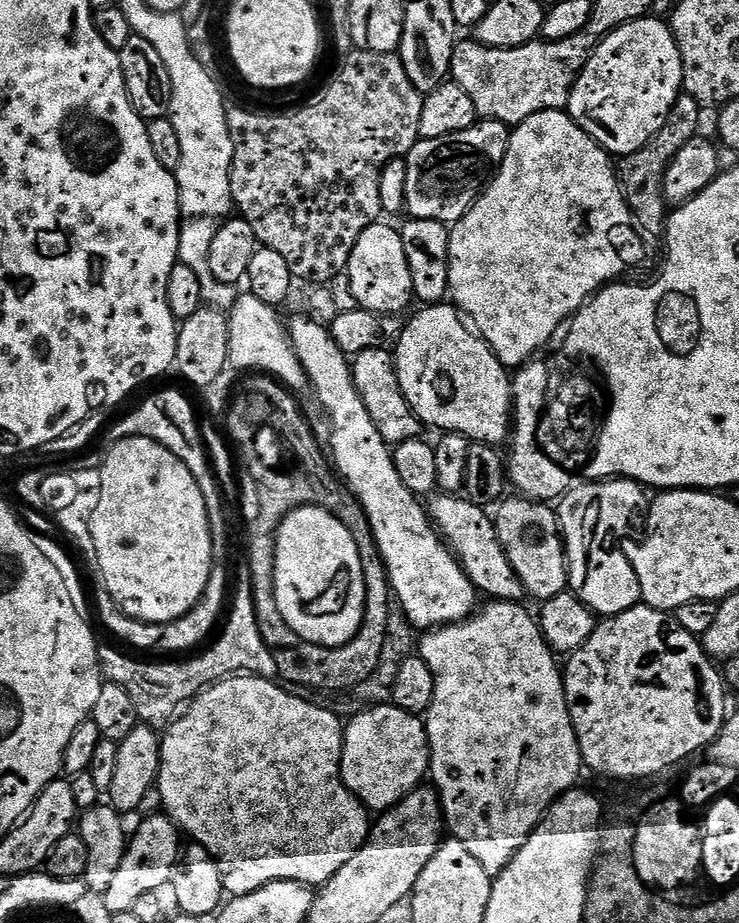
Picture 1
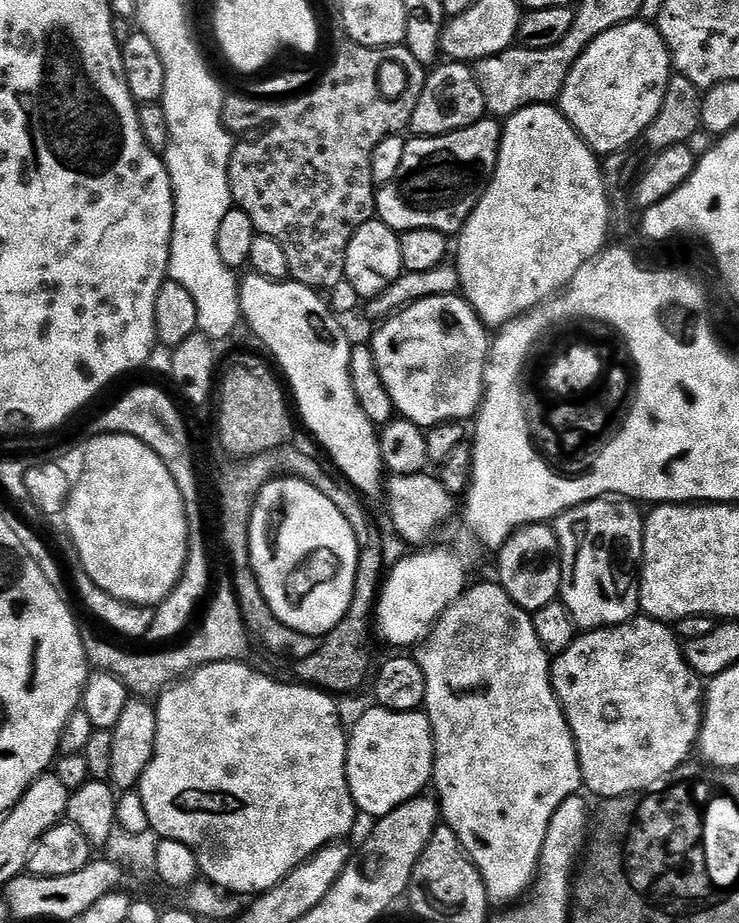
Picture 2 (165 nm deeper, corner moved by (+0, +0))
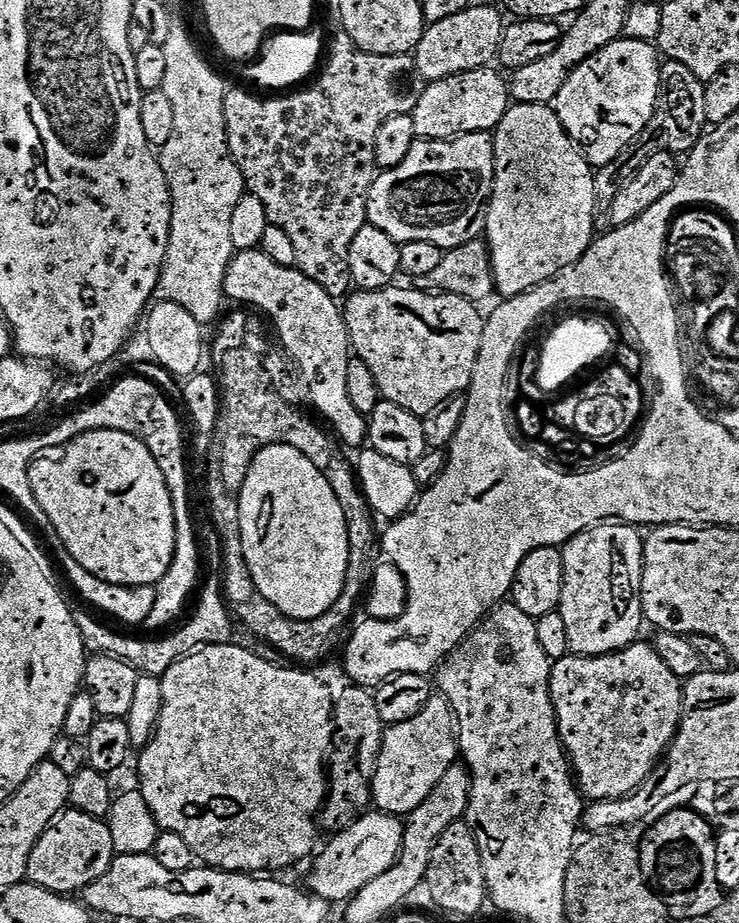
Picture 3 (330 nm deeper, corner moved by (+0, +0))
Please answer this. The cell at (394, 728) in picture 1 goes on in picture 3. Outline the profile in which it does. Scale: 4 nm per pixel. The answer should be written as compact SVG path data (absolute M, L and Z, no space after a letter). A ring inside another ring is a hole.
M434 698L422 711L414 714L414 718L385 727L384 741L372 775L372 804L379 811L387 812L389 816L407 817L409 812L426 802L434 786L438 786L441 778L457 763L458 736L454 731L452 719L452 710L445 700Z

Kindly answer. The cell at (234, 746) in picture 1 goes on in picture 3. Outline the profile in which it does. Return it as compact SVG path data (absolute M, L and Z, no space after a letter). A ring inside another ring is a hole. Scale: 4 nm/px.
M236 642L227 644L215 644L214 646L206 646L191 652L188 656L184 656L178 662L174 662L174 666L170 666L170 670L166 670L164 676L159 677L161 682L161 714L156 724L156 731L152 735L152 740L139 753L140 762L138 761L138 769L140 772L140 788L146 800L146 805L152 811L156 823L165 832L173 832L178 834L178 838L183 838L186 846L190 846L193 857L197 861L203 862L210 868L221 868L223 872L247 872L249 874L264 874L267 868L284 868L287 864L292 864L295 860L300 860L312 848L312 843L316 840L316 832L318 833L318 813L324 807L324 798L328 794L328 781L326 779L325 764L328 759L328 753L332 750L332 705L334 703L333 693L328 693L328 688L312 673L312 670L301 670L296 666L288 666L292 668L279 668L276 664L267 664L260 656L255 656L248 648L239 648Z

